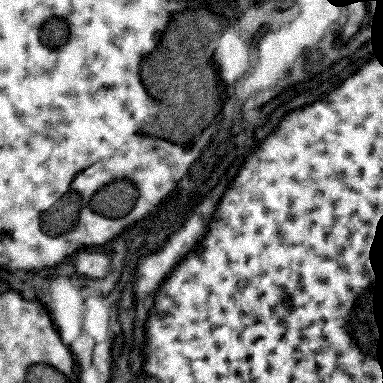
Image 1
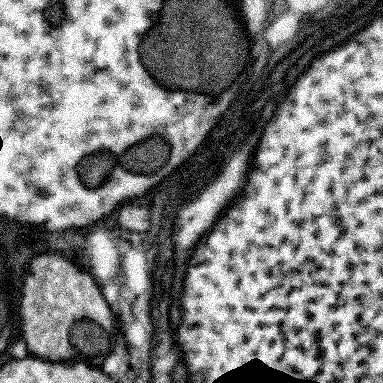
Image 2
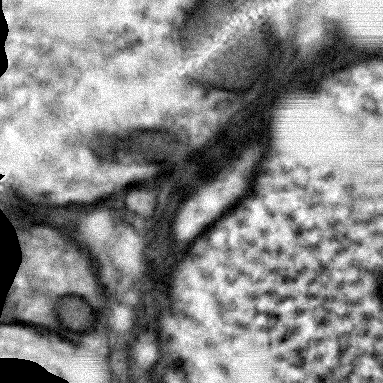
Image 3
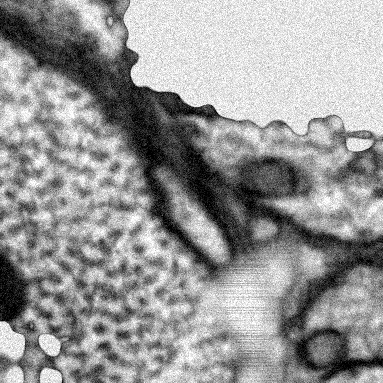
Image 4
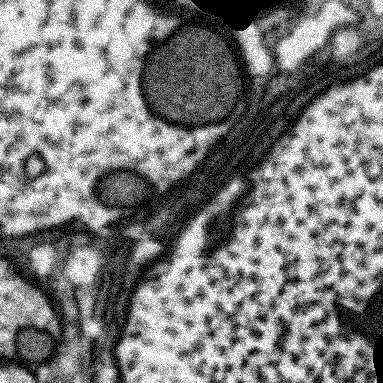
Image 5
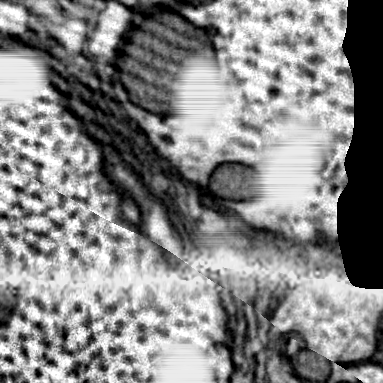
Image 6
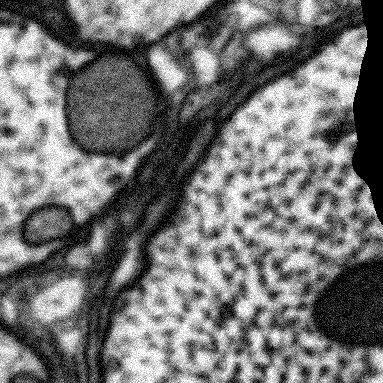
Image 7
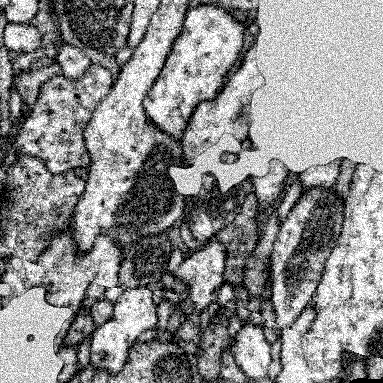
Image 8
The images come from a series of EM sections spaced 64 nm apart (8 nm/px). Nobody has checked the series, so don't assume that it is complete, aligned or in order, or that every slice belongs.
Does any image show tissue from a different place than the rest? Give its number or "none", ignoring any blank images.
8

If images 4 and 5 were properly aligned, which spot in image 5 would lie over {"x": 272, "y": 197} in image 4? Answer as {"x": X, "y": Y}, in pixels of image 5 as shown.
{"x": 128, "y": 206}

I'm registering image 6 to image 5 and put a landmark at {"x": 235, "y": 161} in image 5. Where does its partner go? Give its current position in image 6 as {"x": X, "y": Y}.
{"x": 113, "y": 145}

